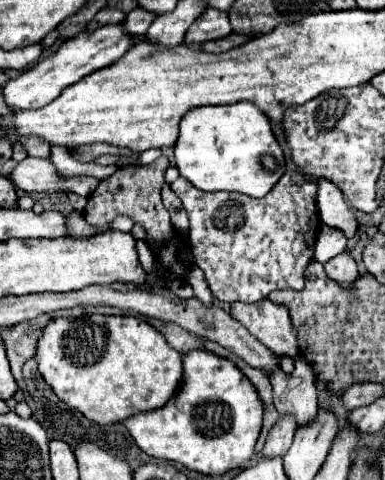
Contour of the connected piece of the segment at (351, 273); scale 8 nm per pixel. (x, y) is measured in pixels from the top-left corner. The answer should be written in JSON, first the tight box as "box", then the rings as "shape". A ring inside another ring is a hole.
{"box":[324,251,360,289],"shape":[[[348,251],[336,255],[334,259],[330,259],[326,265],[324,265],[326,273],[340,285],[344,285],[344,289],[352,289],[354,281],[360,277],[360,271],[358,271],[358,265],[356,261],[352,259],[352,255]]]}

